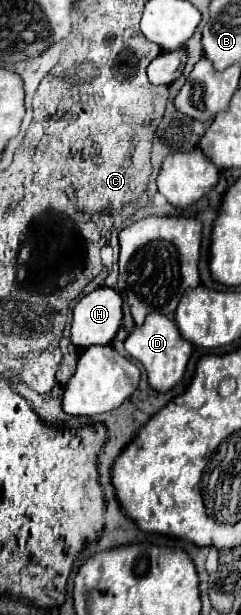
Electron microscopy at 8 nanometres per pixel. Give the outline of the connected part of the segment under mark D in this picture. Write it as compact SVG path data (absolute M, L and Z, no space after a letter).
M159 313L147 315L143 327L135 327L131 331L131 335L125 339L125 349L133 359L137 359L145 367L151 389L155 389L159 393L171 391L181 381L187 361L193 351L191 343L181 339L179 329L175 327L175 321L169 319L167 315L159 315Z

